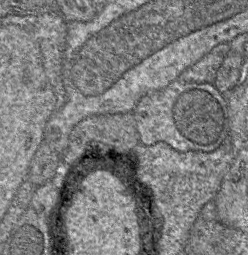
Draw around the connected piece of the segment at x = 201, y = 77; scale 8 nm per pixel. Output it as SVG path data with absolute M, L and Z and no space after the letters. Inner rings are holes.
M229 43L215 46L209 53L194 65L185 69L178 77L182 83L211 83L214 84L216 74L224 59L230 52Z

